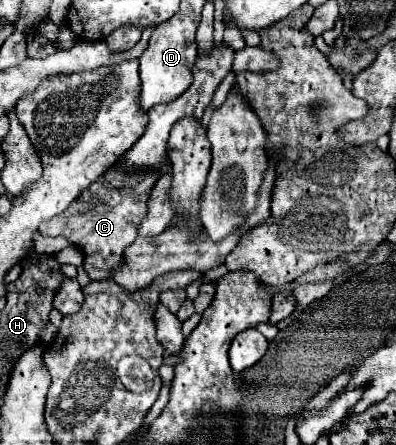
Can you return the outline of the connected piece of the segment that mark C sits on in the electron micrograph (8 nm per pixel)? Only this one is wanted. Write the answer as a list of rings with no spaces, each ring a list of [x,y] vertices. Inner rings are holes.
[[[140,169],[138,173],[132,173],[124,177],[124,187],[116,189],[112,187],[106,177],[98,177],[86,191],[80,193],[76,201],[72,201],[70,209],[60,213],[58,217],[44,221],[40,225],[42,235],[62,235],[72,245],[78,245],[84,253],[84,269],[88,271],[90,279],[110,279],[112,271],[118,269],[124,263],[124,249],[136,239],[138,225],[148,213],[148,197],[158,181],[160,171],[158,169]]]

